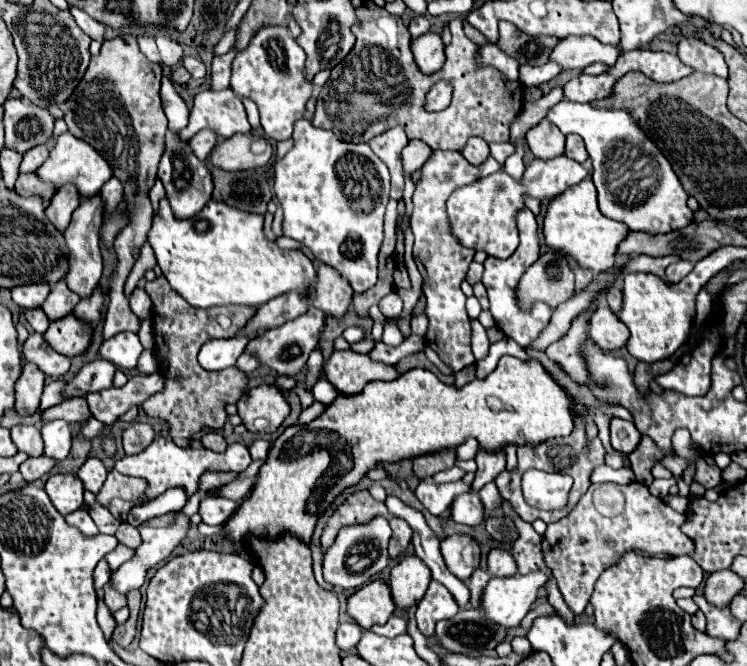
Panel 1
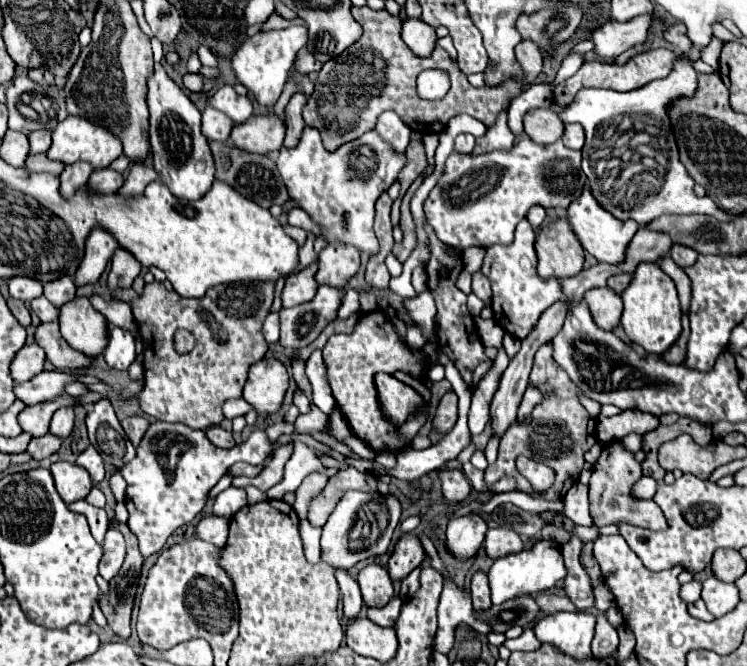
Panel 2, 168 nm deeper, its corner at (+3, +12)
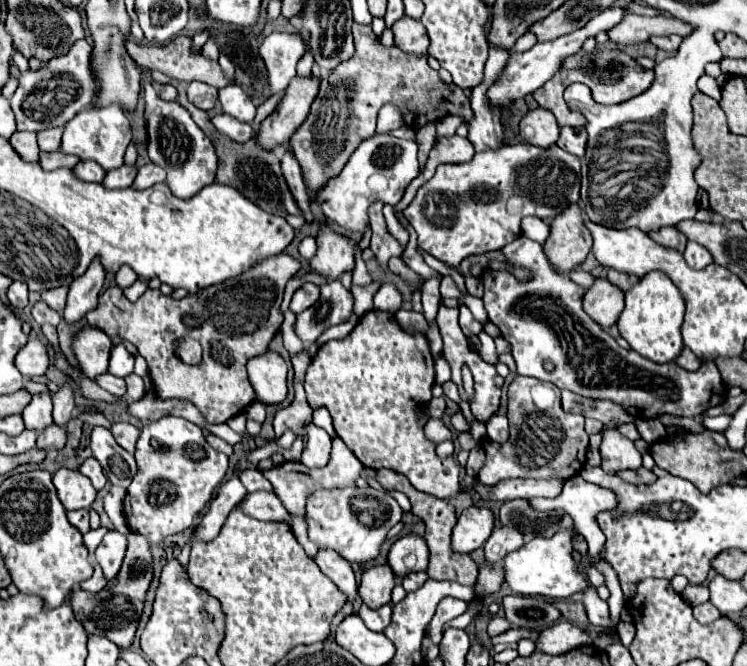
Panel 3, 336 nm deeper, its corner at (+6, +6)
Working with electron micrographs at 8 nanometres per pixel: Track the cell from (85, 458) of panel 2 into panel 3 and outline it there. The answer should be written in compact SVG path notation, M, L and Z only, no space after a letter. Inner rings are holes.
M91 456L91 458L87 458L87 460L81 464L79 472L81 472L81 474L85 474L85 476L91 480L91 484L93 484L93 488L95 488L95 490L101 490L101 488L105 486L105 482L107 482L107 476L105 476L105 472L103 472L101 464L99 464L93 456Z

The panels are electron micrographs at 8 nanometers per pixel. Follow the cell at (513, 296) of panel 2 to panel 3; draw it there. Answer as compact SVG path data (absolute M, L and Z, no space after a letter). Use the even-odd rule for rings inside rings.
M525 236L515 238L515 242L507 244L503 248L505 262L515 268L527 268L533 272L531 280L517 280L511 272L505 270L486 269L480 276L485 294L483 302L489 314L489 320L501 330L501 336L511 344L511 354L517 364L517 374L533 376L539 380L553 382L561 390L571 390L585 398L599 398L599 400L611 400L619 404L625 412L629 412L635 418L657 418L659 414L679 414L679 416L695 416L703 410L723 404L727 396L727 386L723 382L723 376L715 362L705 362L699 370L689 372L675 362L669 364L657 364L649 358L643 358L641 354L635 354L631 350L623 350L595 320L591 320L581 306L581 298L585 290L581 286L575 286L575 282L569 280L567 274L559 276L551 270L543 248L539 242L533 242ZM545 362L553 364L553 370L545 370Z

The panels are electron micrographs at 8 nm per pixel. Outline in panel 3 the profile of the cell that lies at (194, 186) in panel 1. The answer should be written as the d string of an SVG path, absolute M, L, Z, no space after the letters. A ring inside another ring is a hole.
M151 82L145 84L145 122L147 122L147 154L153 164L161 166L167 172L165 184L169 190L187 200L195 196L203 186L215 180L217 158L211 140L203 134L203 130L191 120L189 112L179 102L167 102L159 96Z

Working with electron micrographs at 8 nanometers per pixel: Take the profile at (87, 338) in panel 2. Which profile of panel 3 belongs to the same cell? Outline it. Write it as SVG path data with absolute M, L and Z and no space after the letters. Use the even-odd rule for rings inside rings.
M93 326L81 328L77 334L73 334L71 342L71 350L79 362L79 368L89 378L95 378L95 374L103 374L107 370L111 346L111 338L101 328Z

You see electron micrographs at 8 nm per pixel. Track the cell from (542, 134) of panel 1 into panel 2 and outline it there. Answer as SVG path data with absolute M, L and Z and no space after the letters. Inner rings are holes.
M534 108L524 116L524 132L538 144L552 144L562 138L564 124L550 108Z

